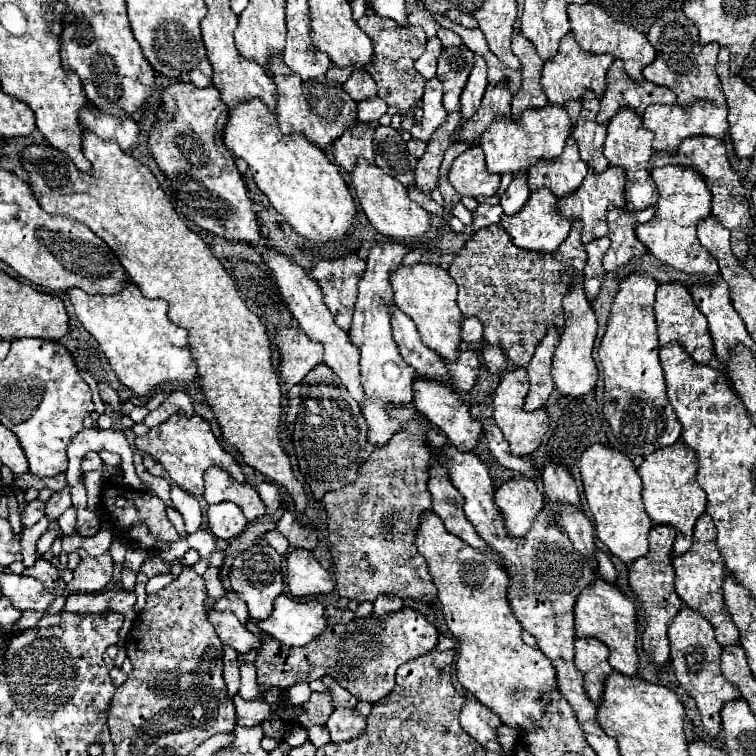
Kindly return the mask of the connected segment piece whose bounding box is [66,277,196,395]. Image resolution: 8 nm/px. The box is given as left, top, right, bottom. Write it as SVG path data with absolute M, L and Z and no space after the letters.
M126 277L126 285L114 295L88 295L76 287L66 291L78 321L98 341L118 381L138 395L148 395L164 381L196 381L196 365L188 349L188 335L166 317L166 301L146 299Z

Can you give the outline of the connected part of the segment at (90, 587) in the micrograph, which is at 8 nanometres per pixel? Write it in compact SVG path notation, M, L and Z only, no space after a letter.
M78 549L82 561L74 569L72 581L66 585L70 593L98 593L102 591L108 581L112 579L112 557L110 553L104 553L100 557L88 555L84 549Z

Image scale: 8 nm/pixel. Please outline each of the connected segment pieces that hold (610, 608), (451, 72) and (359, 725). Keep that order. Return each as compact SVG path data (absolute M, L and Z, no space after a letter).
M596 579L592 587L580 593L576 601L576 635L578 637L596 637L610 649L610 665L622 675L638 673L638 651L636 651L636 605L626 597L616 585Z
M444 47L442 55L438 59L438 71L436 77L444 85L444 107L448 113L460 111L460 91L464 89L464 83L474 67L474 53L466 47Z
M334 709L328 719L328 729L332 735L332 743L352 741L366 731L366 719L354 709Z

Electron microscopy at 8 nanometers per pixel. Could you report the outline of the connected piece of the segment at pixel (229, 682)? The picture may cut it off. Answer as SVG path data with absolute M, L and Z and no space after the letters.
M232 647L224 649L224 681L228 695L234 697L240 689L240 671L238 671L238 653Z

